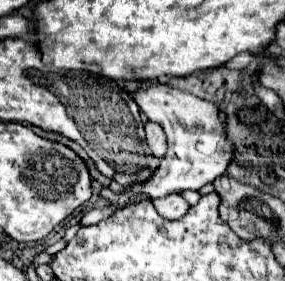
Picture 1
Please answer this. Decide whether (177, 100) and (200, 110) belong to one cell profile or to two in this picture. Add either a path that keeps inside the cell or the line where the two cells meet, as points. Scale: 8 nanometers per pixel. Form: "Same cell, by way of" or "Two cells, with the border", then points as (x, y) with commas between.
Same cell, by way of (186, 112)

